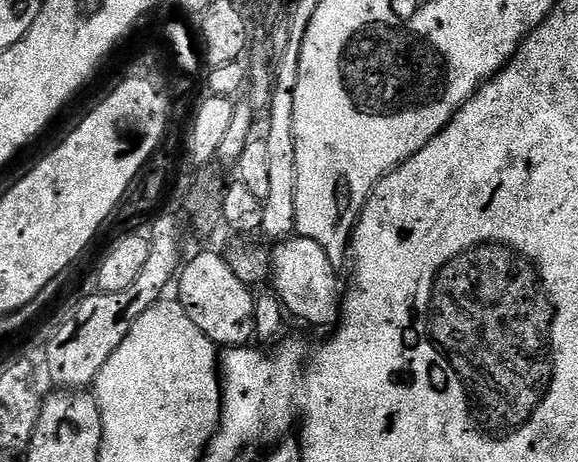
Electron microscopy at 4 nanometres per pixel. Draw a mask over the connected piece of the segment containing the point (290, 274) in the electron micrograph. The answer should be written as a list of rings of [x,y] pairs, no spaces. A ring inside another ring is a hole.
[[[293,236],[272,247],[270,260],[259,250],[237,250],[229,256],[234,272],[247,285],[256,285],[270,270],[273,280],[272,291],[284,306],[286,313],[315,326],[332,327],[341,313],[341,289],[337,280],[337,268],[325,254],[325,250],[313,240]]]

